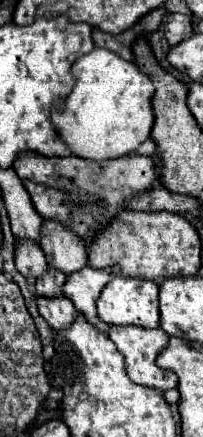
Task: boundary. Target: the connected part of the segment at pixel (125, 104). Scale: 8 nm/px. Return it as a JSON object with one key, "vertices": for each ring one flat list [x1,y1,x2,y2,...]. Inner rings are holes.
{"vertices":[[93,48,73,64,73,90,63,112,53,114,59,136,79,158,109,160,135,152,153,128,153,84,135,64,119,58,107,48]]}

